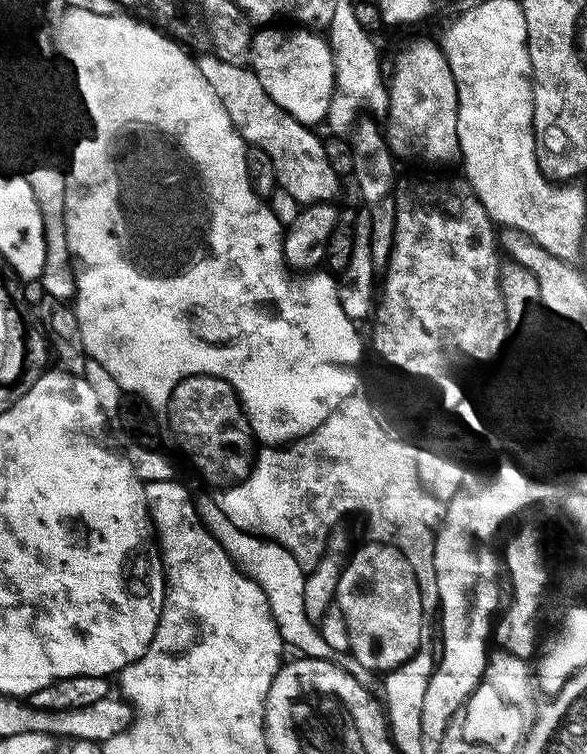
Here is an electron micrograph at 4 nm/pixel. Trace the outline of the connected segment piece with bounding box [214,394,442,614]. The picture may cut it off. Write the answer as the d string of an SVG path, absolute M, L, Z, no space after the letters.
M353 394L343 400L322 422L322 426L304 436L304 444L297 440L283 446L264 446L255 453L252 472L244 480L229 484L215 493L214 499L230 522L242 530L263 536L281 544L306 570L318 566L318 562L328 549L328 542L340 523L351 512L366 516L370 512L380 512L380 535L376 540L391 542L401 548L408 561L416 570L416 577L422 594L422 606L425 613L437 611L440 602L438 578L435 570L435 546L438 529L442 523L442 504L422 486L422 478L418 478L418 448L407 444L396 436L391 436L380 425L372 404L361 394Z

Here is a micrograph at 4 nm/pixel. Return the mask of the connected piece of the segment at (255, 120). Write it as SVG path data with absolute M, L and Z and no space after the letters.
M215 54L199 57L198 63L202 70L202 76L218 94L218 102L230 114L230 122L236 127L240 137L249 145L266 150L270 154L270 162L274 162L276 171L276 183L290 198L294 198L301 206L322 203L324 201L335 201L336 191L340 188L340 180L336 177L336 168L328 161L328 152L324 149L324 144L315 136L313 129L306 124L300 124L289 112L283 112L275 102L262 90L262 82L252 73L251 67L242 64L231 64L222 62Z

